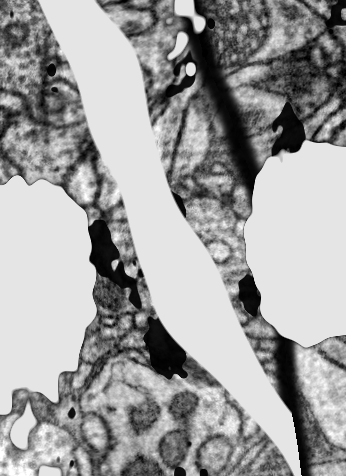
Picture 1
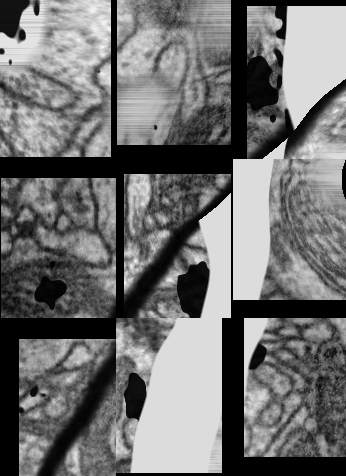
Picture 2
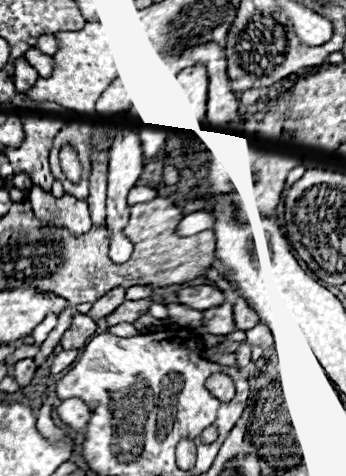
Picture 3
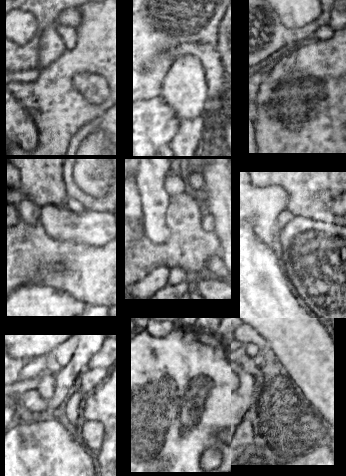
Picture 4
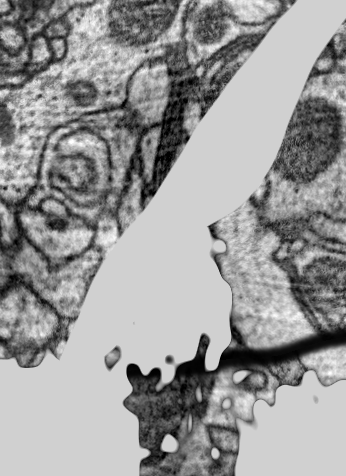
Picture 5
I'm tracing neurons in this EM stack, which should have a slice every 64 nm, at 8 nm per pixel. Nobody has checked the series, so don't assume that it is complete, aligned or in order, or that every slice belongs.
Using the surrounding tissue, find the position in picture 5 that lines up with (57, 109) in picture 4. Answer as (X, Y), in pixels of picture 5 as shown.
(41, 113)

